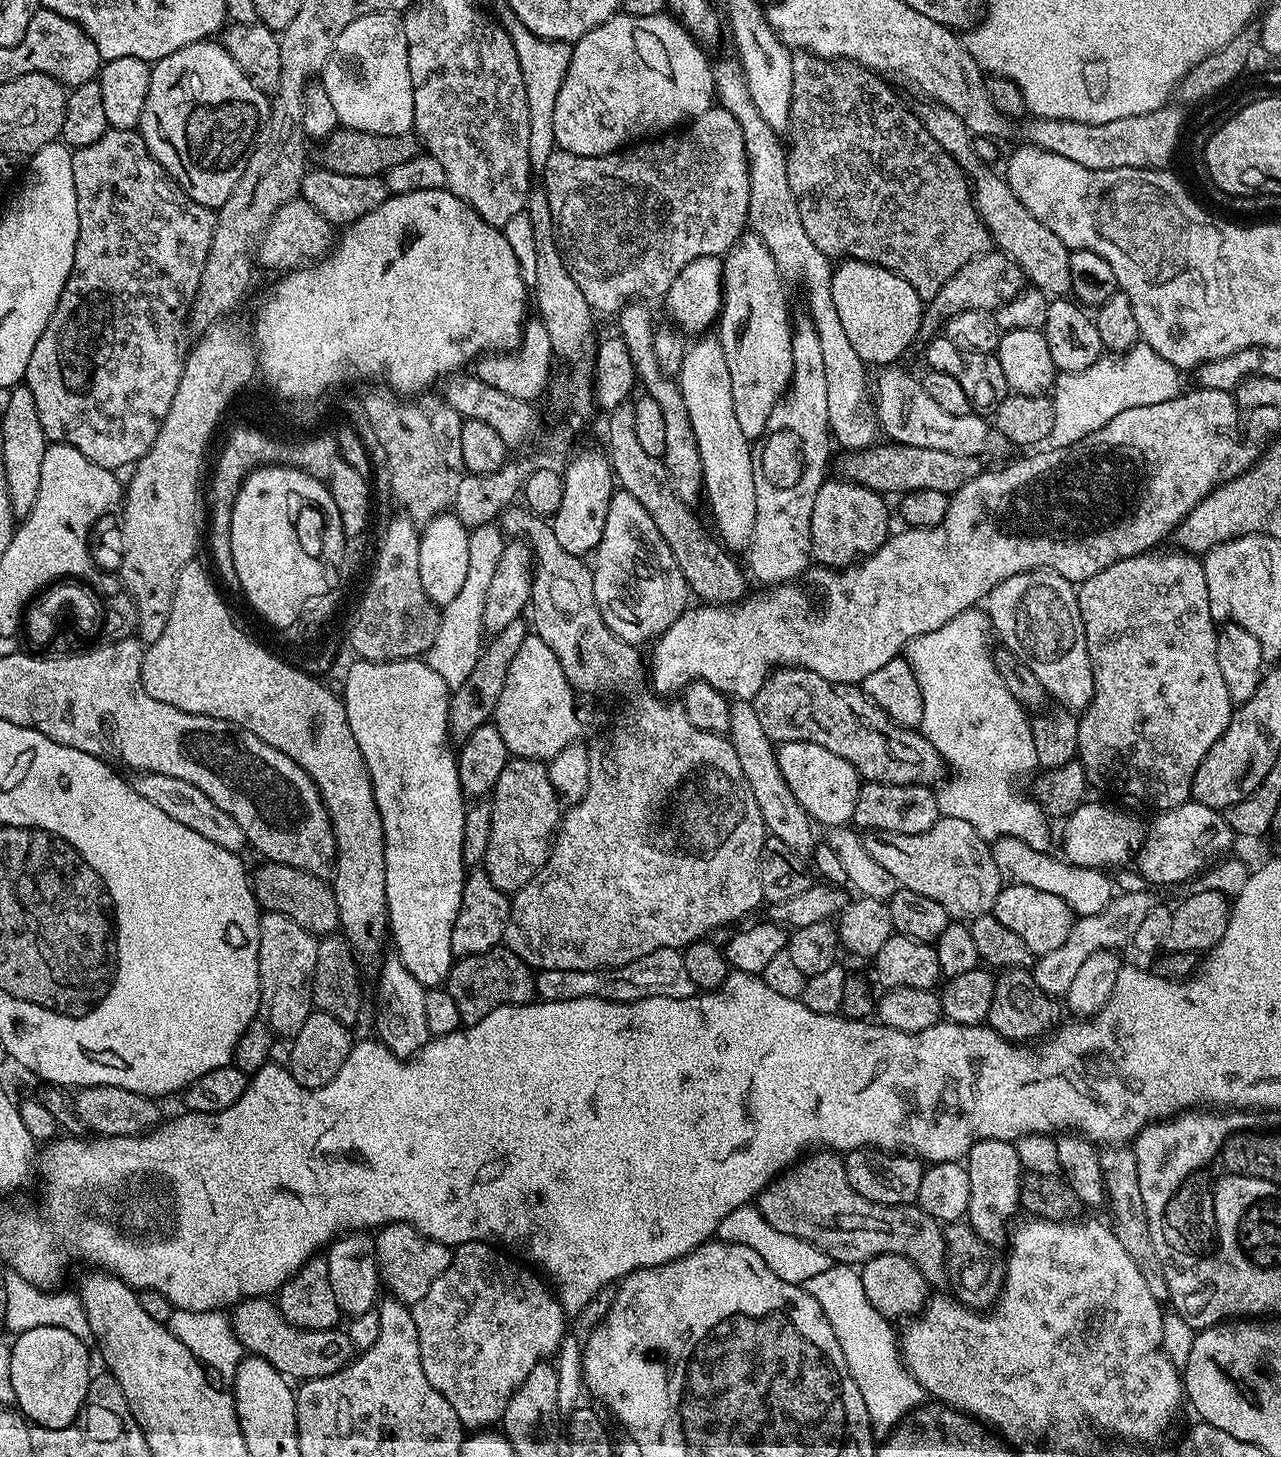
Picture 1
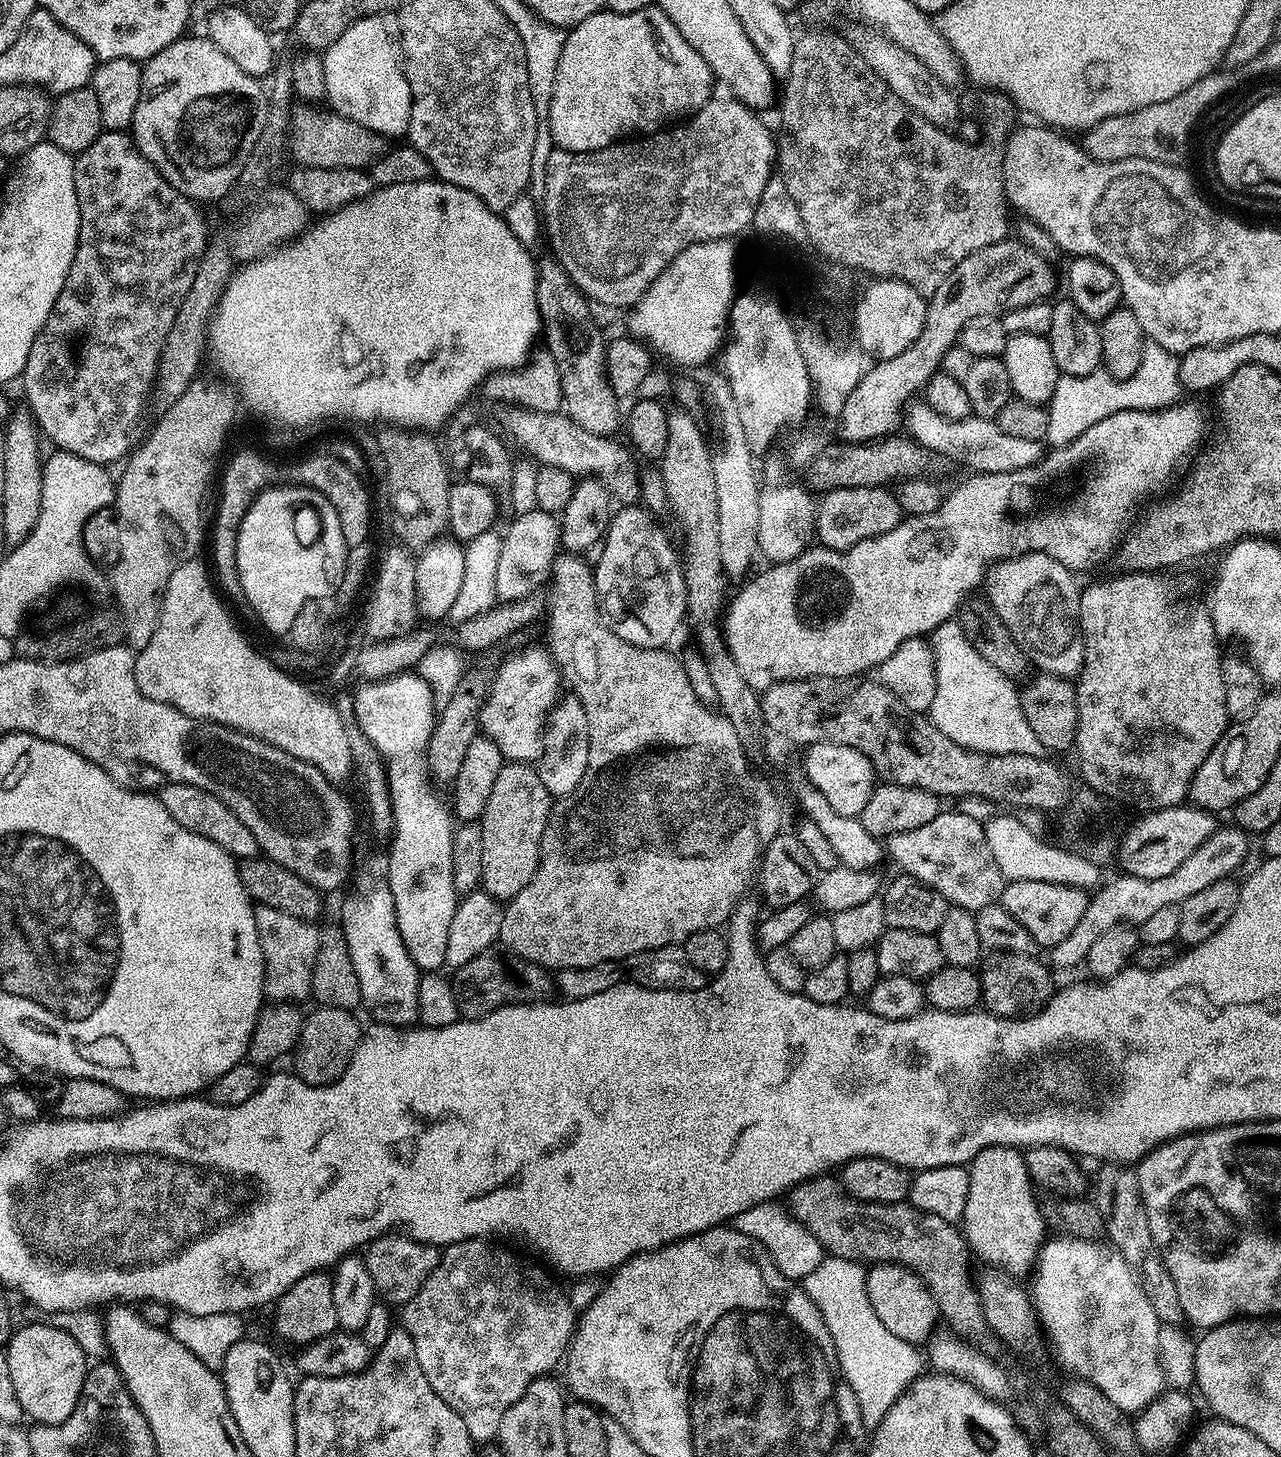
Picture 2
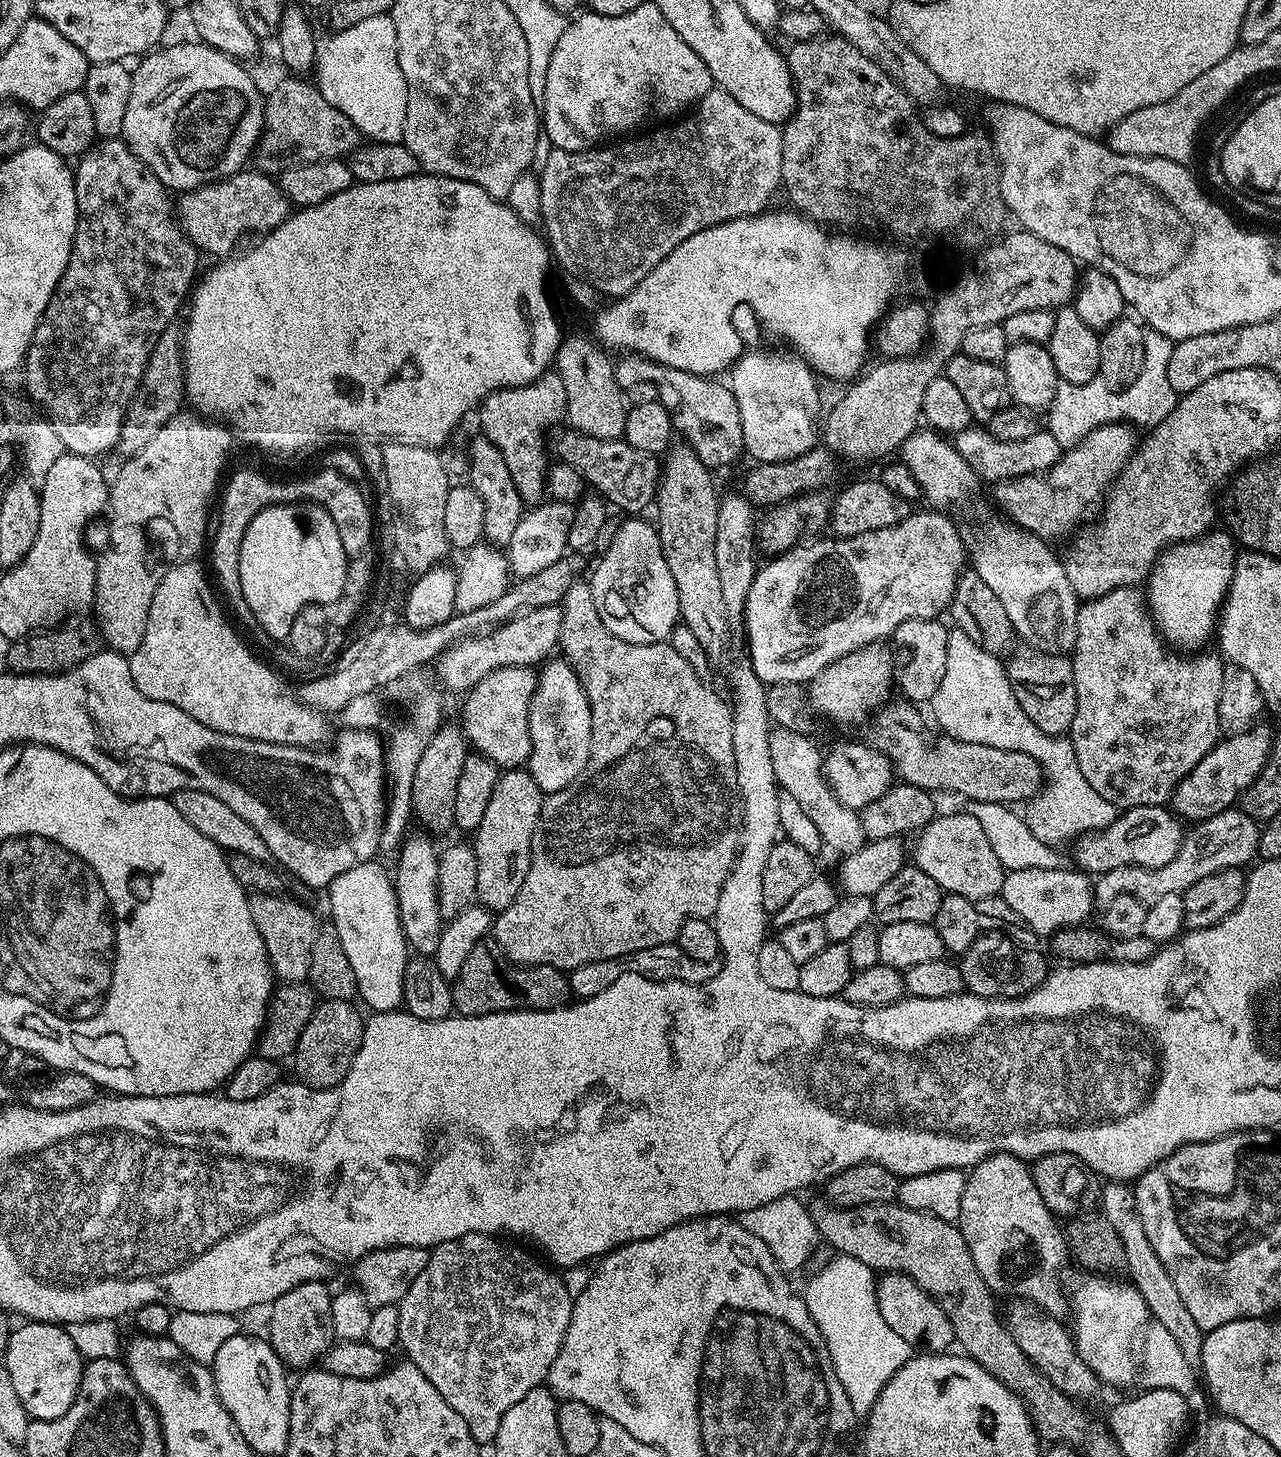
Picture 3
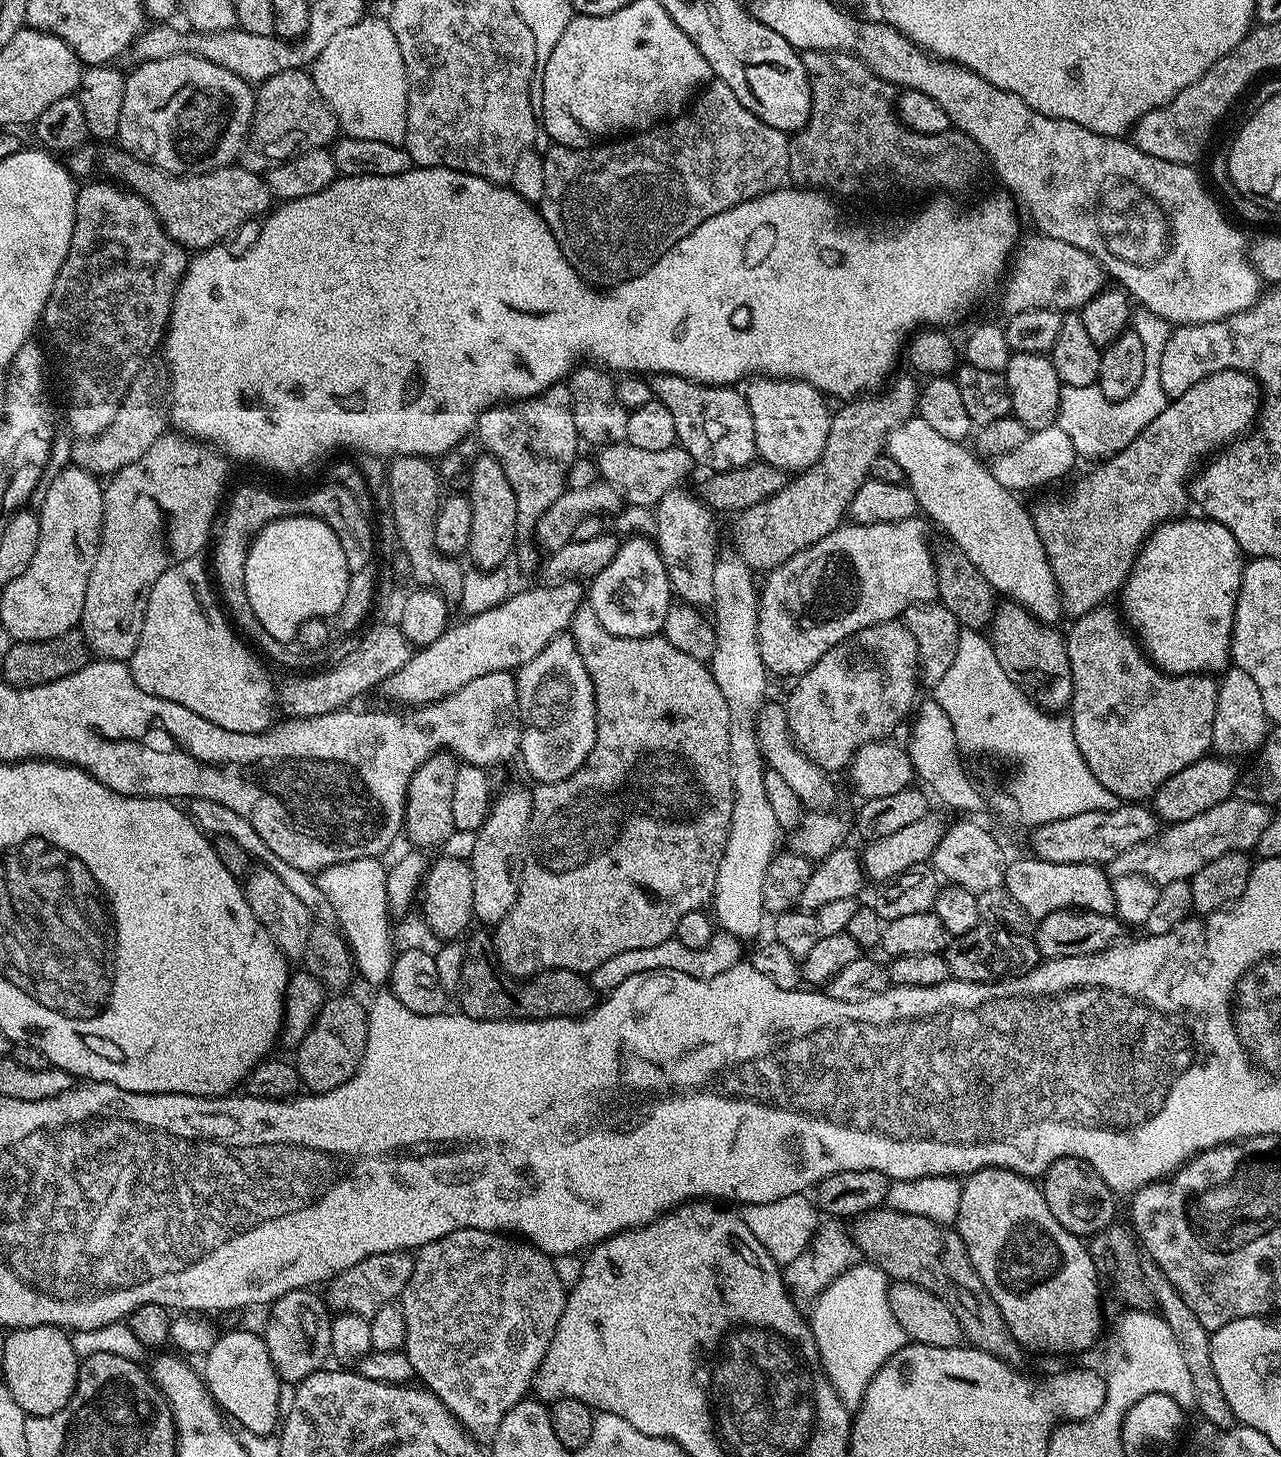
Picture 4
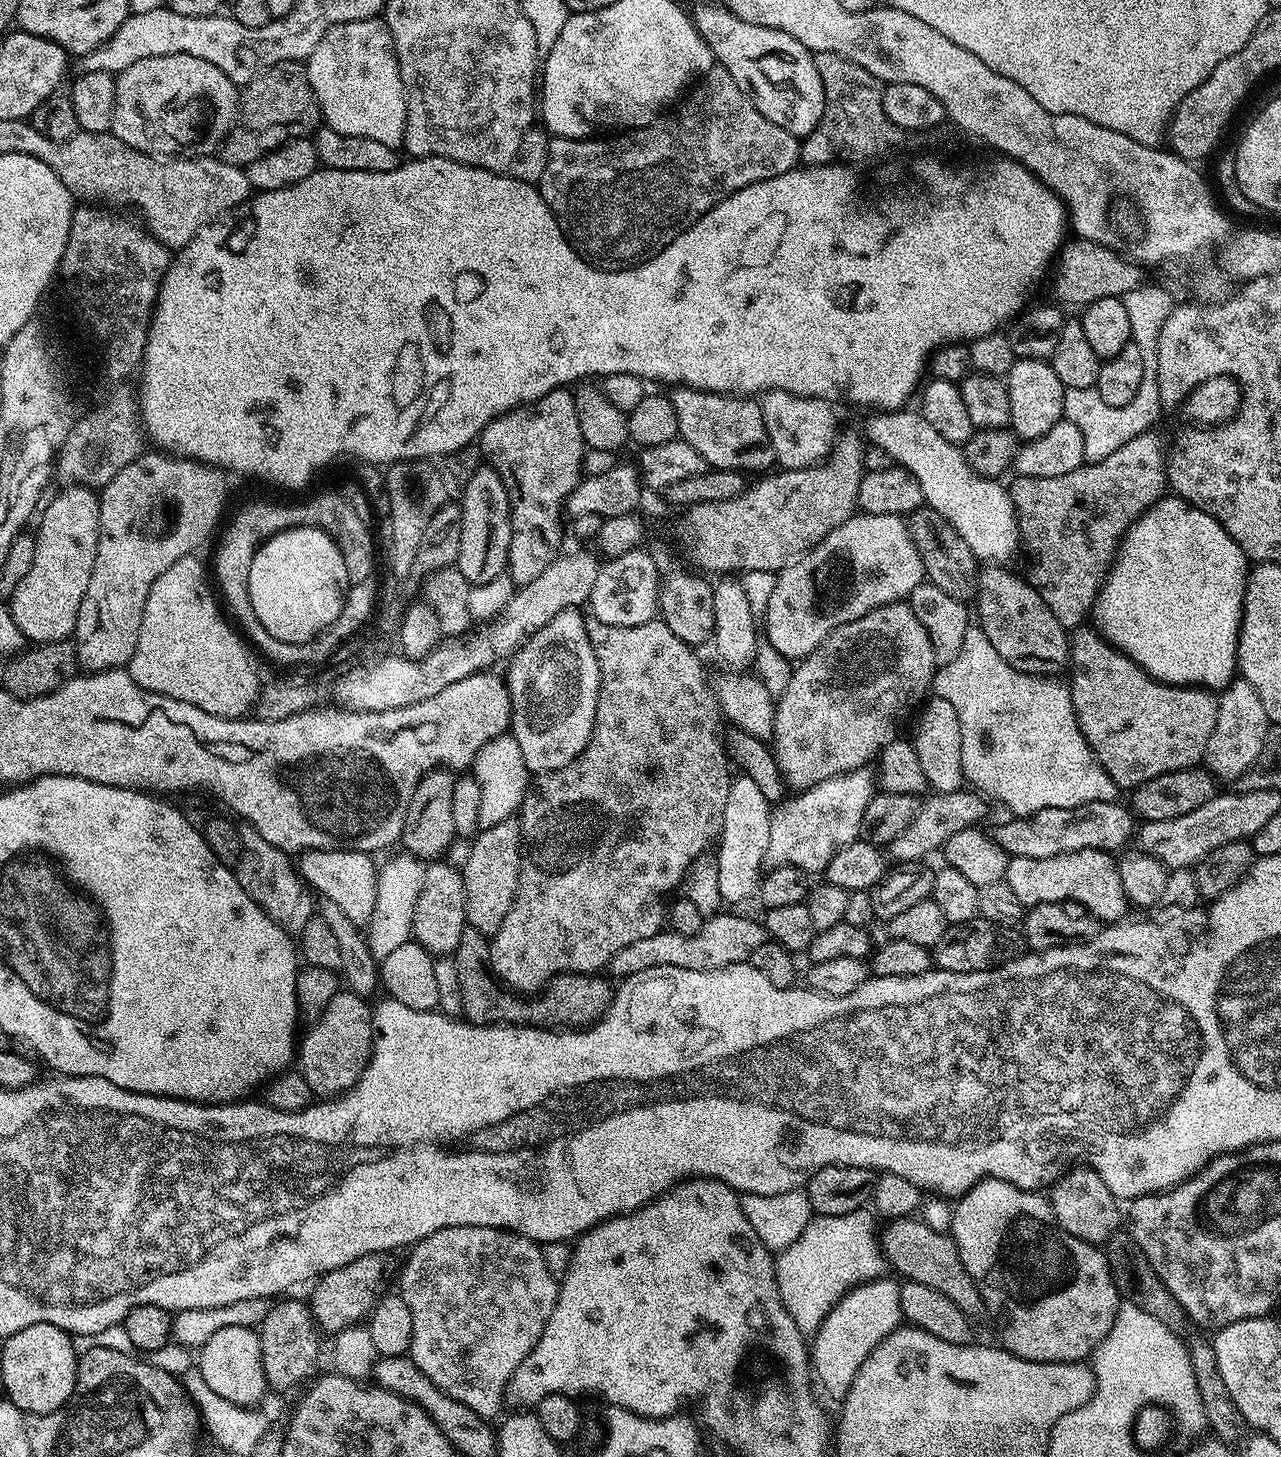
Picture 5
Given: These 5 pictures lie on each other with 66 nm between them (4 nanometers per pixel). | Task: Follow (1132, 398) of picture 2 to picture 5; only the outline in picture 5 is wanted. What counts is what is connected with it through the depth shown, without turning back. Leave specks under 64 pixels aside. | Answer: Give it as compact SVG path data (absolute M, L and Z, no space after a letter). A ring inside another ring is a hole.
M1148 376L1148 380L1142 380L1142 383L1144 388L1138 386L1138 394L1134 394L1134 399L1126 406L1106 406L1106 402L1102 402L1102 394L1098 394L1095 387L1086 390L1069 388L1065 391L1063 419L1074 422L1074 426L1082 432L1082 450L1087 463L1110 458L1110 454L1126 446L1130 438L1138 438L1138 434L1149 431L1155 425L1152 423L1162 413L1158 382L1152 384L1152 376Z

